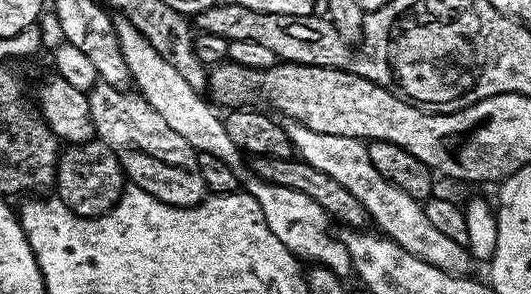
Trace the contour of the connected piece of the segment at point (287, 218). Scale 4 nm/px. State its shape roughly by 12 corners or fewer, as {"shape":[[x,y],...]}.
{"shape":[[126,17],[114,30],[137,92],[176,135],[236,171],[268,231],[349,278],[316,199],[261,181],[219,110]]}

